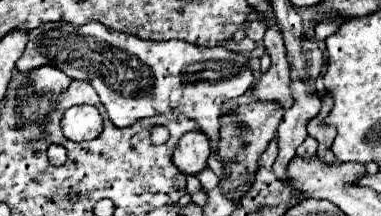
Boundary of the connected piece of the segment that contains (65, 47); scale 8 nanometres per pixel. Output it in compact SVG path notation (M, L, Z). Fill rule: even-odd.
M48 22L28 32L28 44L16 68L30 72L32 68L54 66L72 80L84 80L94 86L114 126L126 128L134 122L176 112L188 118L214 120L220 104L242 96L254 82L248 58L224 48L198 48L180 40L148 42L136 36L116 32L100 22L72 26L64 22ZM218 72L218 74L208 74ZM164 78L164 86L162 80Z

